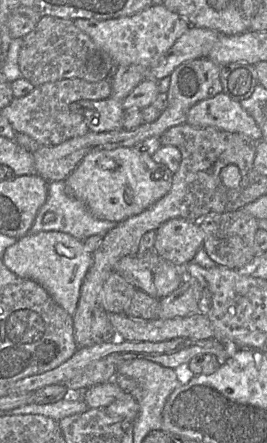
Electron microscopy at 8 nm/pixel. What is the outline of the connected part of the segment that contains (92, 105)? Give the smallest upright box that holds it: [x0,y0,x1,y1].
[79,97,124,132]

